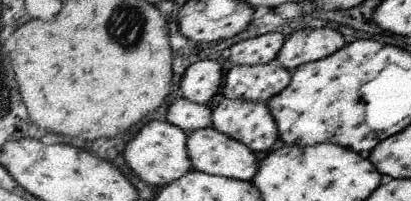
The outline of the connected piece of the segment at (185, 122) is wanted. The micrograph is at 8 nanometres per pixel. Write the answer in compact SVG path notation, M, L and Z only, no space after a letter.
M183 97L173 100L165 114L166 120L191 135L192 131L211 125L211 111L207 105L199 105Z

